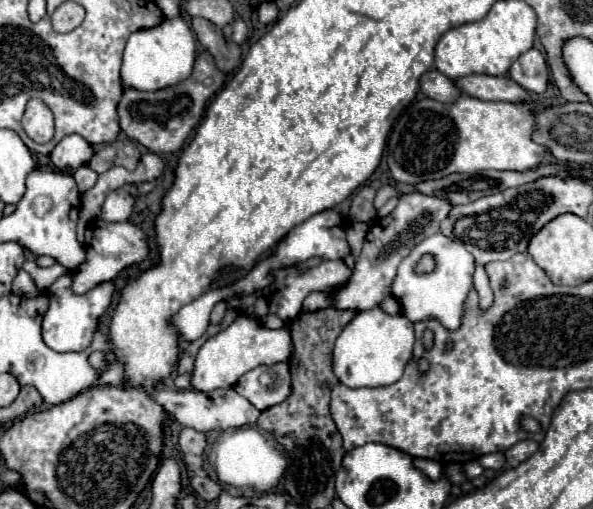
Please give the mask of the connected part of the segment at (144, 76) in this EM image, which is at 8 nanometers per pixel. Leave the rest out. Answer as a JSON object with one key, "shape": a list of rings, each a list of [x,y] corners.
{"shape":[[[165,18],[155,28],[137,30],[129,36],[125,46],[123,66],[121,66],[123,84],[135,90],[161,90],[173,86],[191,76],[195,52],[197,52],[197,44],[193,30],[183,18]]]}

